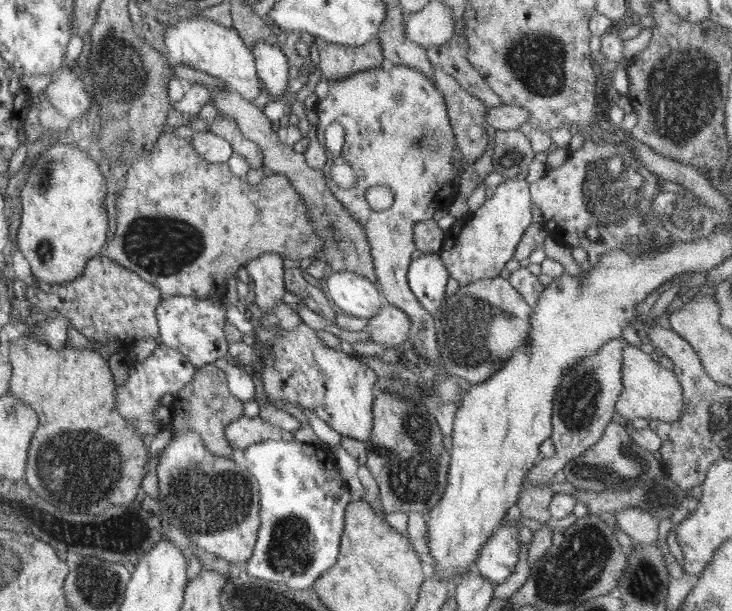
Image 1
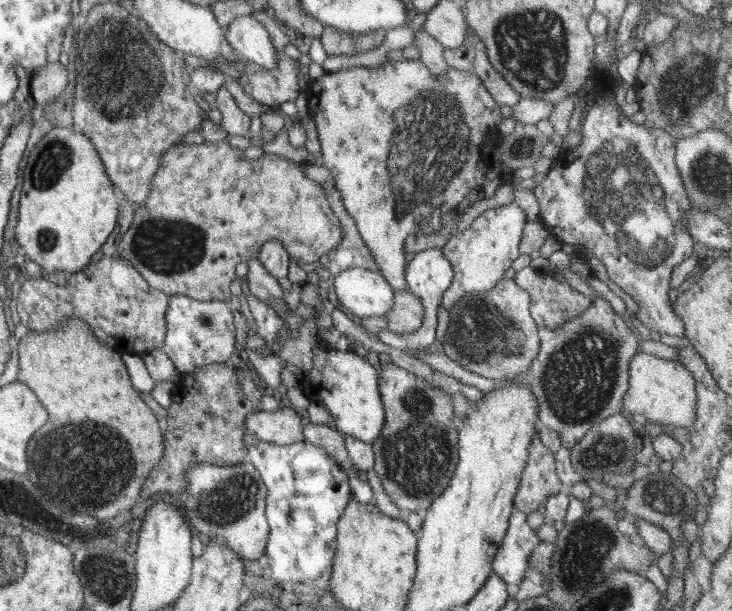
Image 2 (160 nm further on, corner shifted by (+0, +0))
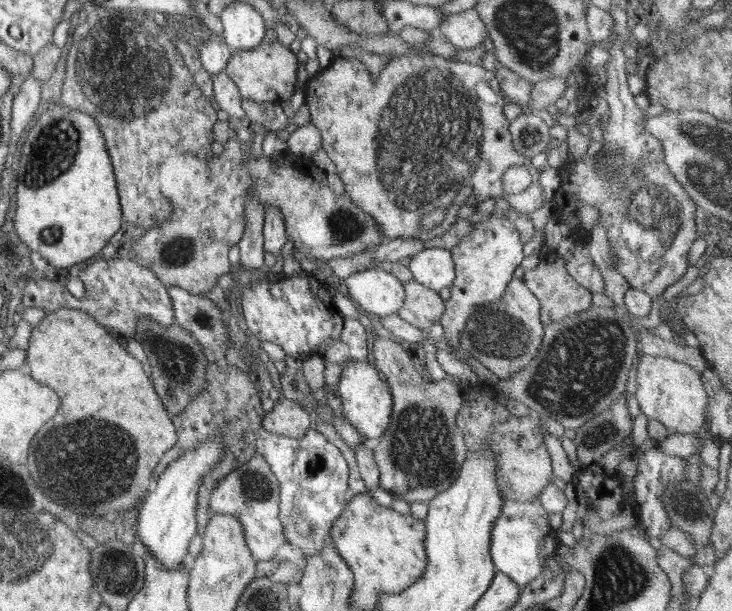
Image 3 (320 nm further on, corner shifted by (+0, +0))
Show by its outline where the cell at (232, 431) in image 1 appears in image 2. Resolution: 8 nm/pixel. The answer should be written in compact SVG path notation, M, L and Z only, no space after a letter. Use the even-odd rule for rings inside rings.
M288 403L274 412L258 410L246 417L246 432L254 432L262 441L289 445L305 440L301 416Z

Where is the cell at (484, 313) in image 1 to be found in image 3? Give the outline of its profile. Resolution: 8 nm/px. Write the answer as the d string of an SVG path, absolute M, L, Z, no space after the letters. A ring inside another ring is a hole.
M513 278L497 301L476 306L462 332L459 347L470 350L474 358L491 370L492 374L506 380L526 367L537 355L544 333L540 315L539 300L523 279Z

